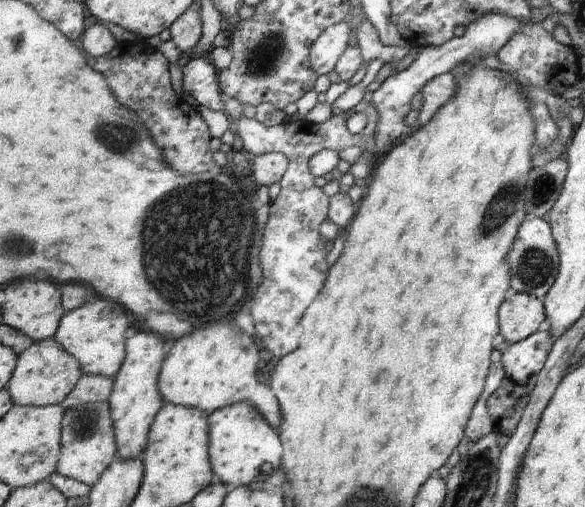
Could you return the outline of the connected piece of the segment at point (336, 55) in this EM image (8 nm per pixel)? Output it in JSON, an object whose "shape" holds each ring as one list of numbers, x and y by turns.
{"shape":[[352,19,332,25,312,45,312,69,318,76,328,75,336,70,337,64,349,47,351,32,354,32]]}

